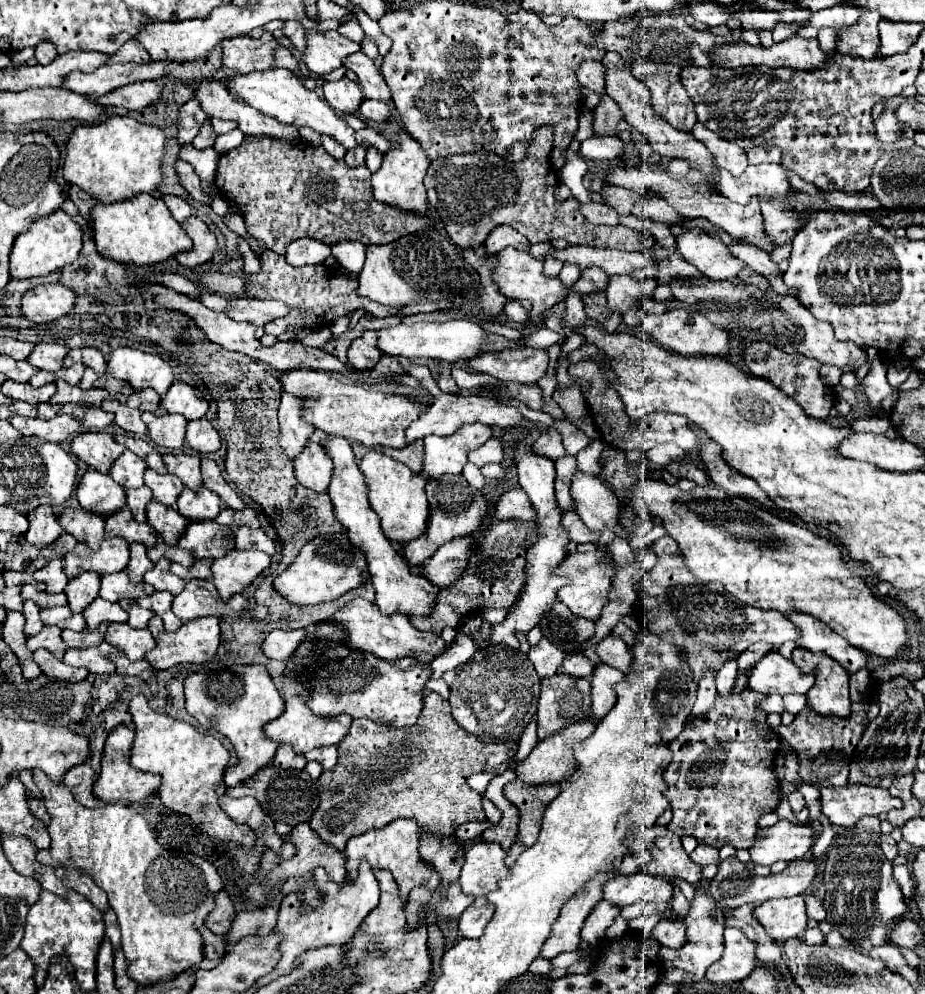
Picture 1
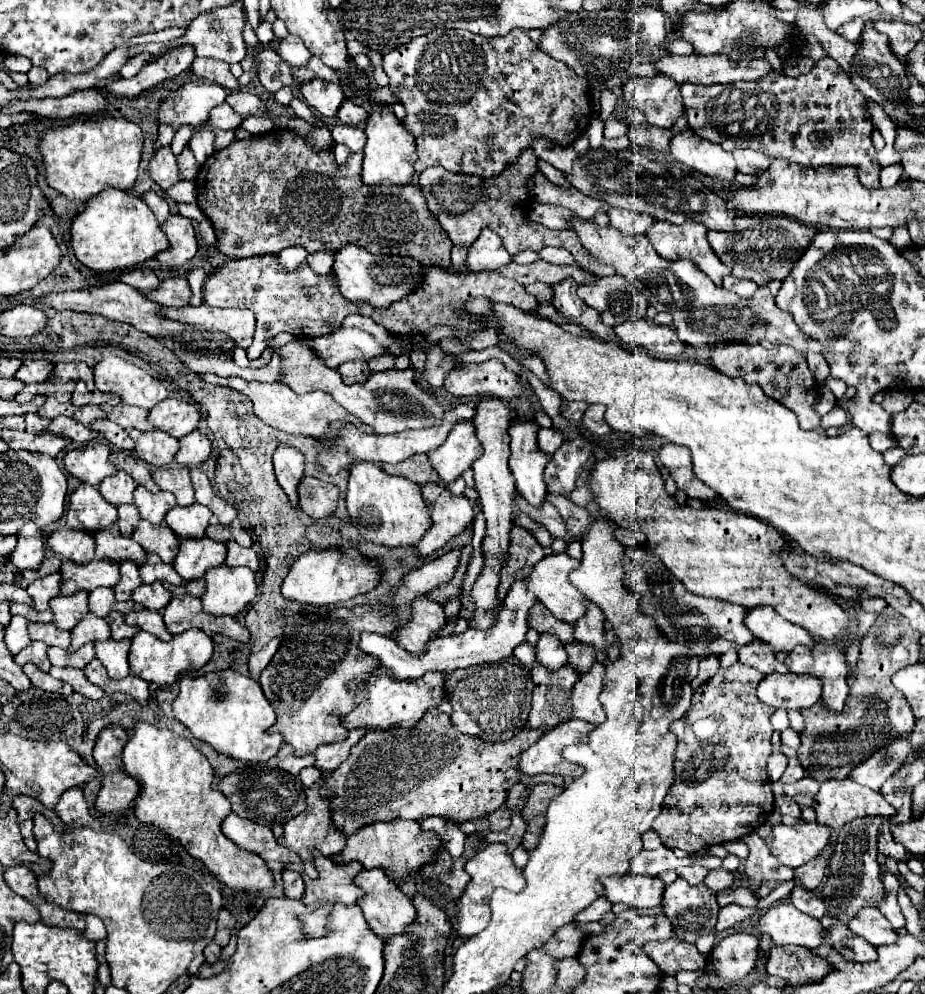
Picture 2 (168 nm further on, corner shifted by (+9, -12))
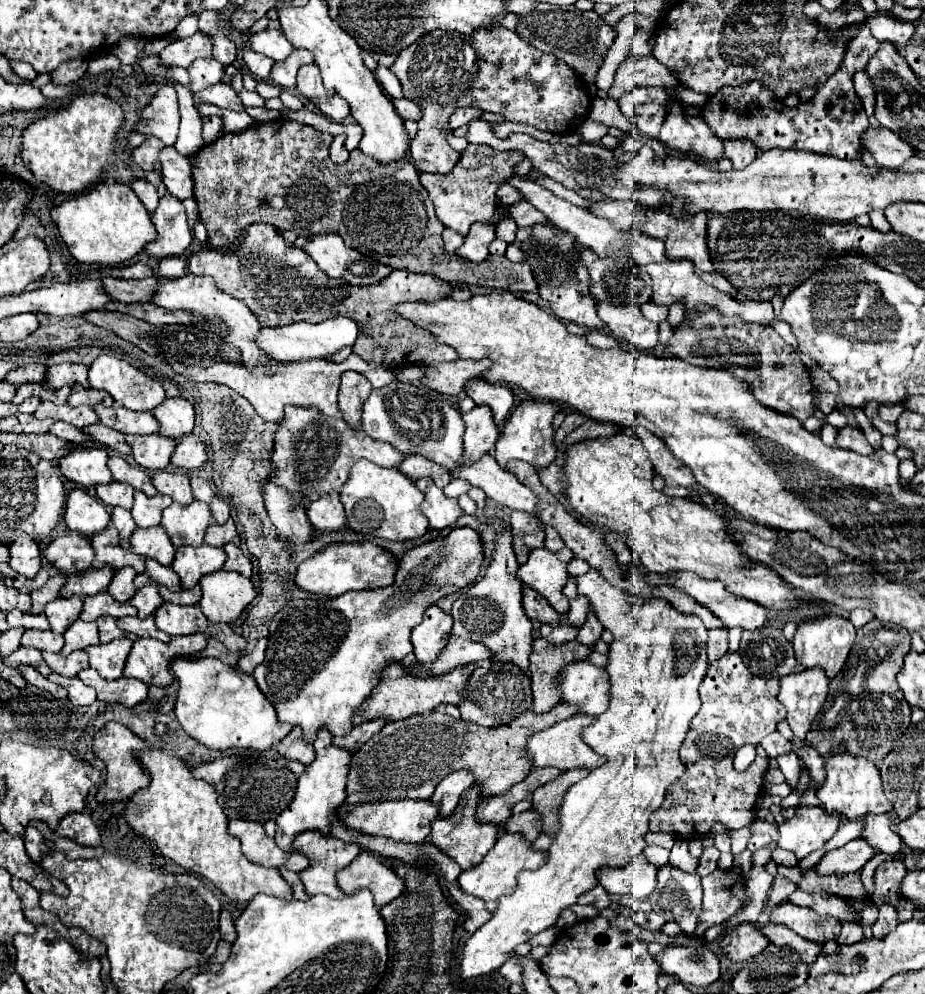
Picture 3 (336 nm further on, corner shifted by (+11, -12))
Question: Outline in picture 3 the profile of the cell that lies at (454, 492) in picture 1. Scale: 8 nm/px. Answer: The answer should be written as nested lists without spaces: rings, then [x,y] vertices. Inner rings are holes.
[[[430,478],[414,480],[414,486],[424,494],[424,502],[420,504],[420,510],[428,518],[430,526],[434,530],[442,530],[448,526],[454,526],[458,516],[462,514],[462,508],[458,506],[456,498],[448,498]]]

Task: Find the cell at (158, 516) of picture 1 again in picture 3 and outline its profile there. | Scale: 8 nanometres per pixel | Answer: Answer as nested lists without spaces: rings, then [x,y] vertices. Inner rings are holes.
[[[162,526],[136,528],[130,536],[130,550],[144,558],[154,558],[162,566],[170,566],[174,560],[174,546]]]

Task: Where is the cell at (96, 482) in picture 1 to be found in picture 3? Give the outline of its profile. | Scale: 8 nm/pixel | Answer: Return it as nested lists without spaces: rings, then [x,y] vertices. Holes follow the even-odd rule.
[[[76,488],[68,494],[64,522],[66,522],[68,530],[80,532],[82,536],[90,538],[108,526],[110,512],[100,500],[92,498],[82,488]]]

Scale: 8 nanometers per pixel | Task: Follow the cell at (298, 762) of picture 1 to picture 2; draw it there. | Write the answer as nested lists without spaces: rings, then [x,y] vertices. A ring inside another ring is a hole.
[[[282,744],[282,748],[276,754],[276,766],[288,774],[300,774],[302,768],[306,766],[314,766],[314,756],[304,756],[304,758],[296,758],[292,754],[292,746]]]

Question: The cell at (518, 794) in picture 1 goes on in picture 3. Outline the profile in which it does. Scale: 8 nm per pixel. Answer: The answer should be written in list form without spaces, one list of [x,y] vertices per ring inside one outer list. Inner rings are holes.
[[[574,768],[562,772],[556,780],[534,790],[532,800],[534,800],[534,810],[538,810],[542,816],[542,832],[546,834],[558,832],[558,804],[562,804],[564,792],[578,780],[586,778],[588,774],[590,774],[588,768]]]

